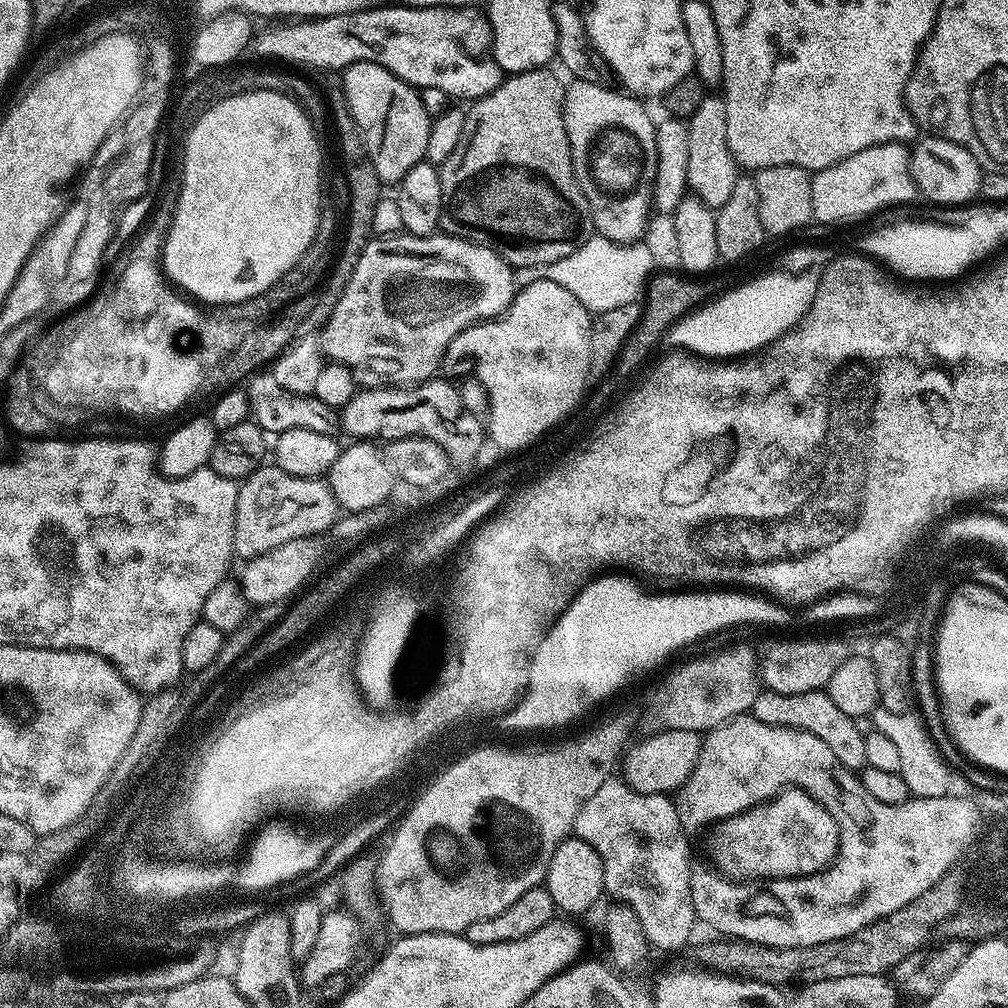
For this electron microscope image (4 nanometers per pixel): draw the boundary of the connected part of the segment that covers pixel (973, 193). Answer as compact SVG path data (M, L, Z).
M924 134L911 145L910 174L916 183L916 191L928 199L932 206L964 206L968 200L980 196L982 169L974 154L954 142L935 134Z

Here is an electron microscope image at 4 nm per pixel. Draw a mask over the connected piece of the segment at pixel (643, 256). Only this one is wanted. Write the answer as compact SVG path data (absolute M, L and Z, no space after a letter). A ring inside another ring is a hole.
M594 234L574 254L566 254L566 258L558 258L558 262L542 264L535 268L517 268L514 275L521 285L531 280L546 279L558 282L565 290L570 290L578 302L595 314L602 310L614 310L617 306L626 306L626 302L640 300L646 285L653 275L652 252L644 242L635 244L619 244L610 238Z

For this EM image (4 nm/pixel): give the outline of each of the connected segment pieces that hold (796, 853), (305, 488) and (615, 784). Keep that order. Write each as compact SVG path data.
M800 788L785 789L764 804L721 821L713 832L713 865L721 875L738 882L817 875L836 859L840 849L840 827L833 816Z
M261 466L239 485L234 522L235 555L251 558L261 556L286 542L327 533L341 515L335 494L323 479L286 474L275 466Z
M609 778L606 782L602 782L602 786L598 786L598 790L594 790L594 794L590 794L590 798L586 798L586 802L582 806L582 810L578 810L578 818L574 829L574 836L577 840L585 840L590 846L594 846L594 850L598 854L598 858L602 858L604 870L606 873L606 892L612 898L618 898L619 903L626 905L630 910L638 916L638 922L642 924L642 930L646 934L649 945L653 949L661 948L664 952L672 952L675 948L680 948L692 936L692 931L698 928L698 919L692 899L690 898L690 890L692 889L692 874L694 871L694 863L692 864L692 856L688 853L689 833L685 832L682 822L676 813L675 803L667 795L659 796L658 794L642 794L638 790L634 790L628 784L624 783L620 778Z

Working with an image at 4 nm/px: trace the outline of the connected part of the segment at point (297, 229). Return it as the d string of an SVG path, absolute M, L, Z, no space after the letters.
M267 91L227 96L221 103L212 104L210 110L203 112L193 124L196 125L192 128L192 135L184 144L184 181L180 184L180 197L175 197L172 225L164 240L164 274L181 293L197 301L205 300L200 301L205 305L243 302L246 298L254 298L254 294L262 294L262 290L274 286L278 278L289 275L316 236L316 227L319 224L316 219L316 143L312 141L312 132L308 132L308 124L304 124L304 116L300 116L300 112L296 112L296 108L288 104L288 100L280 100L280 96L269 96Z

